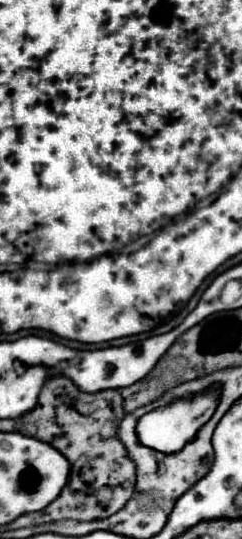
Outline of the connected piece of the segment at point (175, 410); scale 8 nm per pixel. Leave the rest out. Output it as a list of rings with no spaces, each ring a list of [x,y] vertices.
[[[214,384],[214,386],[210,386],[208,390],[204,390],[200,394],[194,394],[190,398],[178,398],[178,400],[166,404],[166,406],[160,406],[152,412],[146,412],[136,424],[138,442],[142,446],[152,448],[152,450],[162,452],[162,454],[180,452],[188,442],[196,440],[200,428],[214,416],[216,408],[220,404],[220,394],[222,394],[220,384]]]

